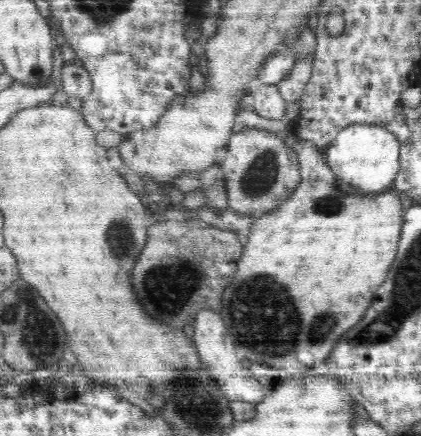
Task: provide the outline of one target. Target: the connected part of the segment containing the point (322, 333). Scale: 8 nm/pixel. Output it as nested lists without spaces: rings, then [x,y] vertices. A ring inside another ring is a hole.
[[[284,118],[283,122],[289,128],[287,134],[292,140],[292,149],[299,158],[300,182],[279,207],[257,218],[250,227],[248,244],[243,247],[238,260],[234,282],[224,289],[220,314],[241,359],[248,358],[251,362],[281,368],[288,376],[298,377],[324,362],[340,342],[340,336],[356,326],[359,321],[356,318],[362,318],[366,310],[370,310],[374,292],[380,284],[384,284],[390,270],[388,266],[394,262],[405,209],[398,198],[400,194],[393,189],[387,191],[388,194],[373,196],[359,196],[340,190],[336,175],[326,164],[324,153],[316,149],[312,141],[291,133],[292,126],[296,126],[294,120]]]

